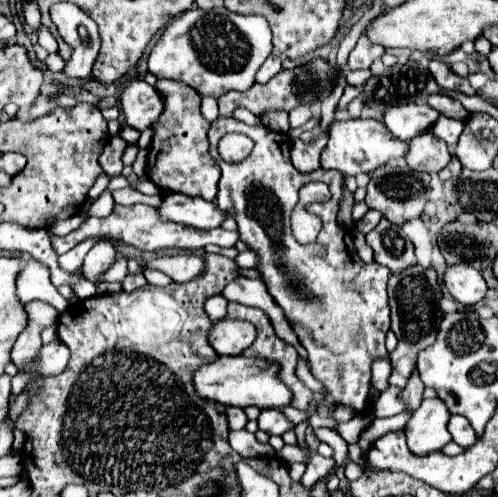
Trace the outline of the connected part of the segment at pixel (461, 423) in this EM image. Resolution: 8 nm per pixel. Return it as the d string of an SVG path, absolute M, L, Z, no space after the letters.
M451 416L451 420L449 420L449 432L451 432L453 440L459 446L463 446L463 448L471 448L477 442L475 430L471 428L469 420L463 418L463 416Z

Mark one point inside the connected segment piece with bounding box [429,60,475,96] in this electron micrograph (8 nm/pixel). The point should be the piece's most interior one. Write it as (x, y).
(443, 76)

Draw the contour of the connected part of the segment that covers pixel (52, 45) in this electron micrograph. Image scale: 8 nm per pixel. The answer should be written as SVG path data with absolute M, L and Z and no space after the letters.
M41 26L41 30L39 30L39 44L41 44L49 54L57 50L57 42L55 42L55 38L49 34L49 30L47 30L45 26Z

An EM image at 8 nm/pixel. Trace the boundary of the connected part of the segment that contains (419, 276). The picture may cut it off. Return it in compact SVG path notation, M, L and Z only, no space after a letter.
M419 264L405 268L399 276L391 276L387 284L387 294L389 294L389 306L391 306L391 330L395 332L399 340L397 348L389 354L389 360L393 364L389 384L397 388L405 388L409 376L417 368L415 360L417 360L419 350L431 346L437 338L439 320L443 318L441 308L439 308L439 300L443 298L443 294L441 294L435 268L431 266L423 268Z

